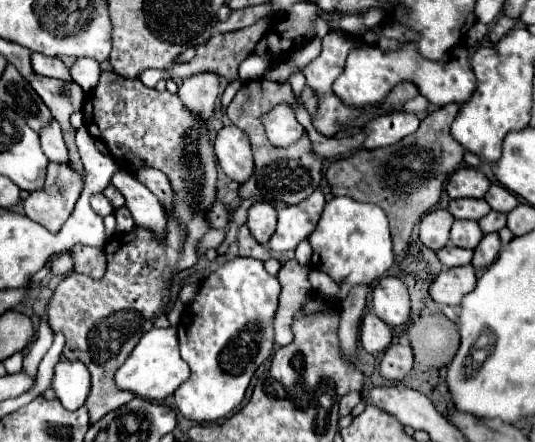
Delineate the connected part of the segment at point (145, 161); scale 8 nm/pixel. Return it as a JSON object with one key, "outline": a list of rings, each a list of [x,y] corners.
{"outline":[[[101,72],[99,84],[95,90],[87,96],[83,106],[83,120],[85,128],[99,140],[103,140],[113,154],[113,158],[121,164],[119,168],[125,172],[135,174],[141,166],[153,166],[163,170],[171,178],[171,186],[175,190],[175,222],[167,222],[167,236],[161,242],[155,240],[155,236],[149,230],[133,228],[129,234],[119,234],[111,238],[105,246],[107,252],[107,272],[101,280],[93,280],[87,276],[81,276],[77,272],[67,274],[67,278],[61,278],[59,286],[53,292],[51,306],[49,306],[49,322],[53,332],[61,332],[67,338],[65,344],[65,358],[67,360],[79,360],[83,362],[91,372],[91,390],[87,396],[87,408],[91,424],[95,424],[99,418],[109,414],[111,410],[117,410],[119,406],[133,400],[131,392],[123,392],[113,384],[113,376],[117,368],[129,358],[131,350],[137,346],[139,338],[153,328],[157,316],[161,316],[169,304],[169,286],[171,278],[181,272],[183,268],[191,268],[197,264],[197,252],[195,242],[209,230],[205,222],[205,210],[215,200],[215,182],[217,182],[217,162],[213,148],[209,144],[209,124],[197,122],[195,116],[187,112],[187,108],[181,104],[177,94],[171,92],[157,92],[155,88],[143,86],[139,80],[117,76],[115,72]]]}

